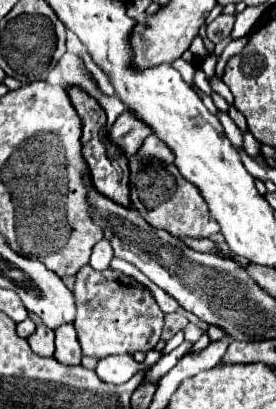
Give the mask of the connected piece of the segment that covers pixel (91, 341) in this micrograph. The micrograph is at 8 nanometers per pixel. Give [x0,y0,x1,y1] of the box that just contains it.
[76,265,164,359]

